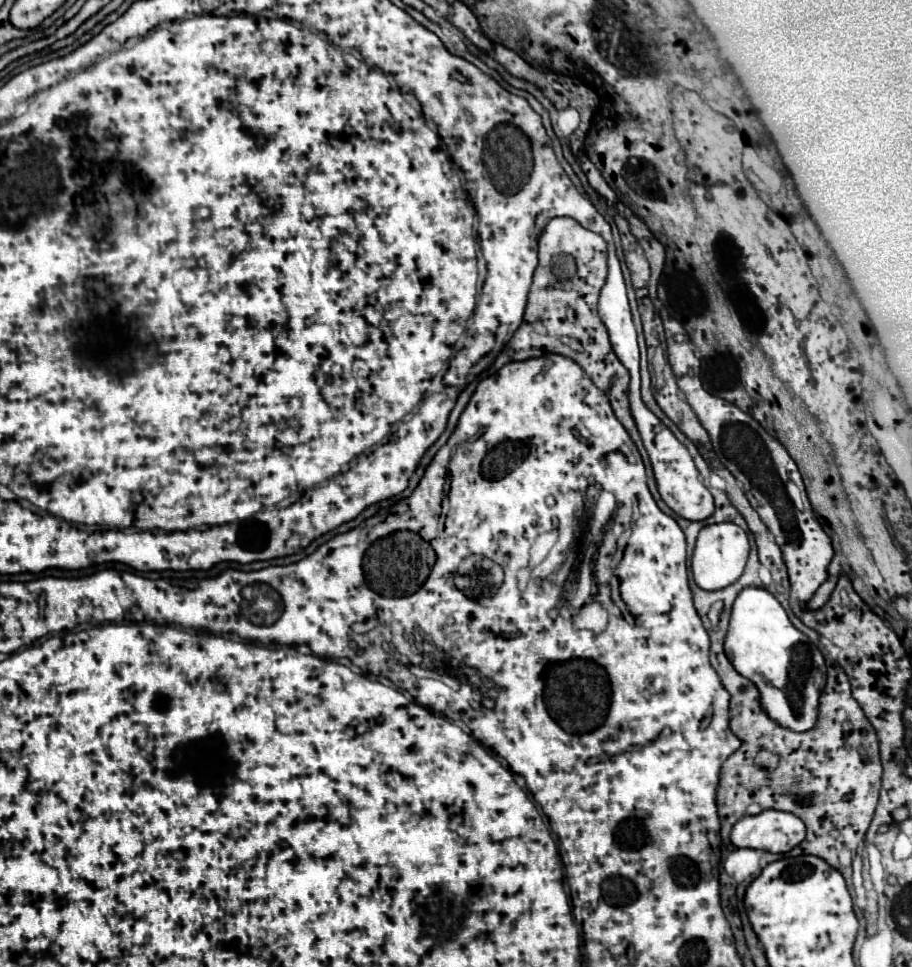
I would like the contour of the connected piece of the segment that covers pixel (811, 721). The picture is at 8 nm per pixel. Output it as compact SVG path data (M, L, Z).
M747 587L737 595L725 637L725 655L743 677L757 685L761 705L773 721L791 731L809 731L815 725L819 693L827 681L823 655L807 635L793 627L781 603L767 589Z

